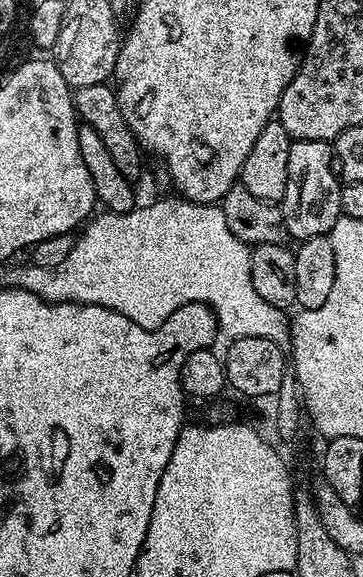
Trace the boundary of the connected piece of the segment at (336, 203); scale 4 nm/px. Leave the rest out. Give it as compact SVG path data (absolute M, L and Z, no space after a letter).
M294 140L287 156L287 192L279 203L286 235L296 240L328 235L337 219L342 217L341 188L332 145L315 140Z

